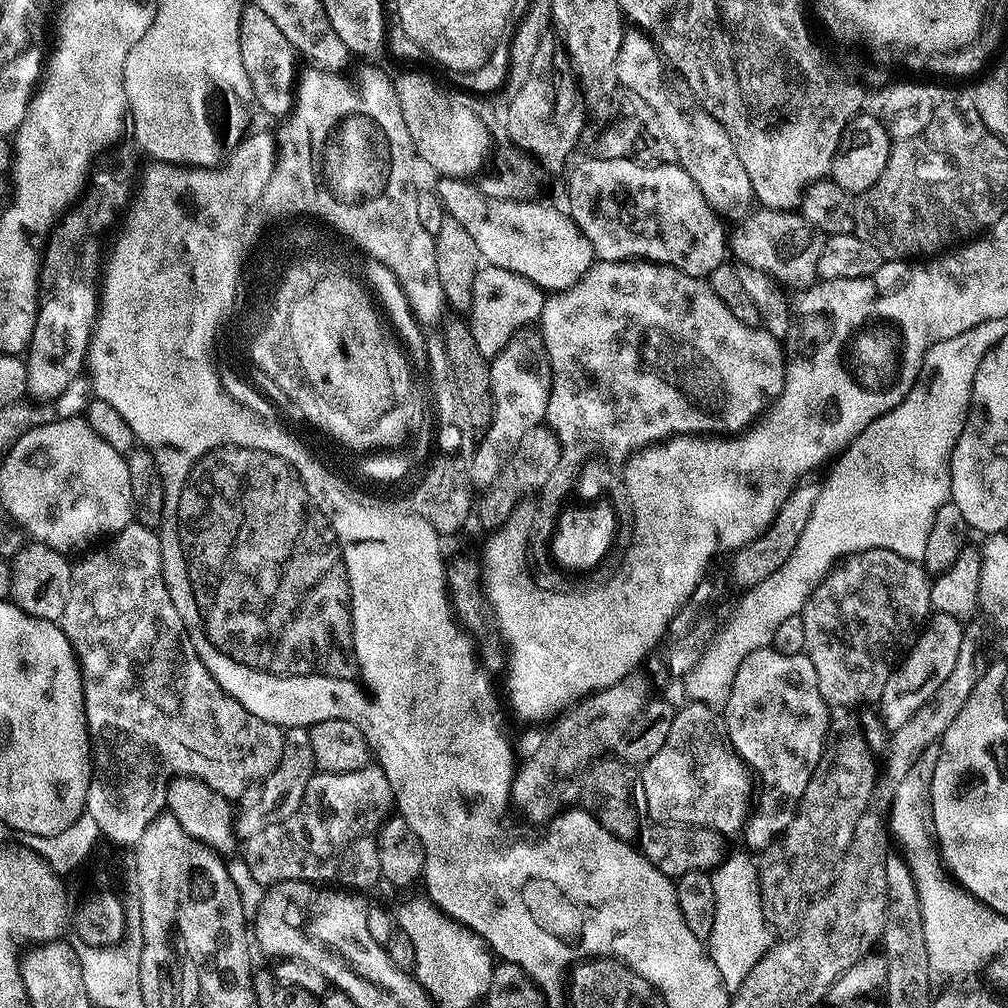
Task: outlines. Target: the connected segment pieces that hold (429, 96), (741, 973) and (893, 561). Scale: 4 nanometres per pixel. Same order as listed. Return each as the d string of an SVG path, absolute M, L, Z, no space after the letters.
M404 72L394 80L398 102L402 106L402 119L410 130L417 157L424 160L440 176L472 178L488 160L492 136L484 120L460 96L436 88L428 76L420 72Z
M744 852L727 855L723 863L711 873L714 886L714 930L710 930L706 947L714 966L718 966L718 974L722 974L729 994L739 990L746 974L758 966L774 940L770 925L762 914L760 869L757 861L751 860L747 856L749 853Z
M881 548L851 555L825 573L800 613L806 632L804 652L814 662L818 690L830 706L840 708L879 701L886 678L932 612L932 580L917 561Z

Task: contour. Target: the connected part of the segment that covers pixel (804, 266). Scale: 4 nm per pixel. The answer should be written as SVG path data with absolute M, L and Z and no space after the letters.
M757 207L757 212L752 212L740 224L736 236L731 237L730 250L735 259L743 264L758 266L763 272L768 272L785 289L808 288L811 289L817 283L819 277L818 260L822 258L824 250L825 233L806 222L804 217L792 210L781 210L778 208Z

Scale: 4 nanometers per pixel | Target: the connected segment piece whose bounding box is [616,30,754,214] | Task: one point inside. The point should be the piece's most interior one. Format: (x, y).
(703, 149)

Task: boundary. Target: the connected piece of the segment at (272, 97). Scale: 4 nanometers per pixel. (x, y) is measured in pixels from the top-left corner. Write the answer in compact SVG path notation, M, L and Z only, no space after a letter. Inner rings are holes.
M254 2L245 3L240 18L240 59L239 71L242 76L250 78L253 87L255 107L268 116L282 118L292 107L294 99L294 83L298 74L295 68L294 49L286 42L286 34L278 30L276 23L266 15L262 6Z

